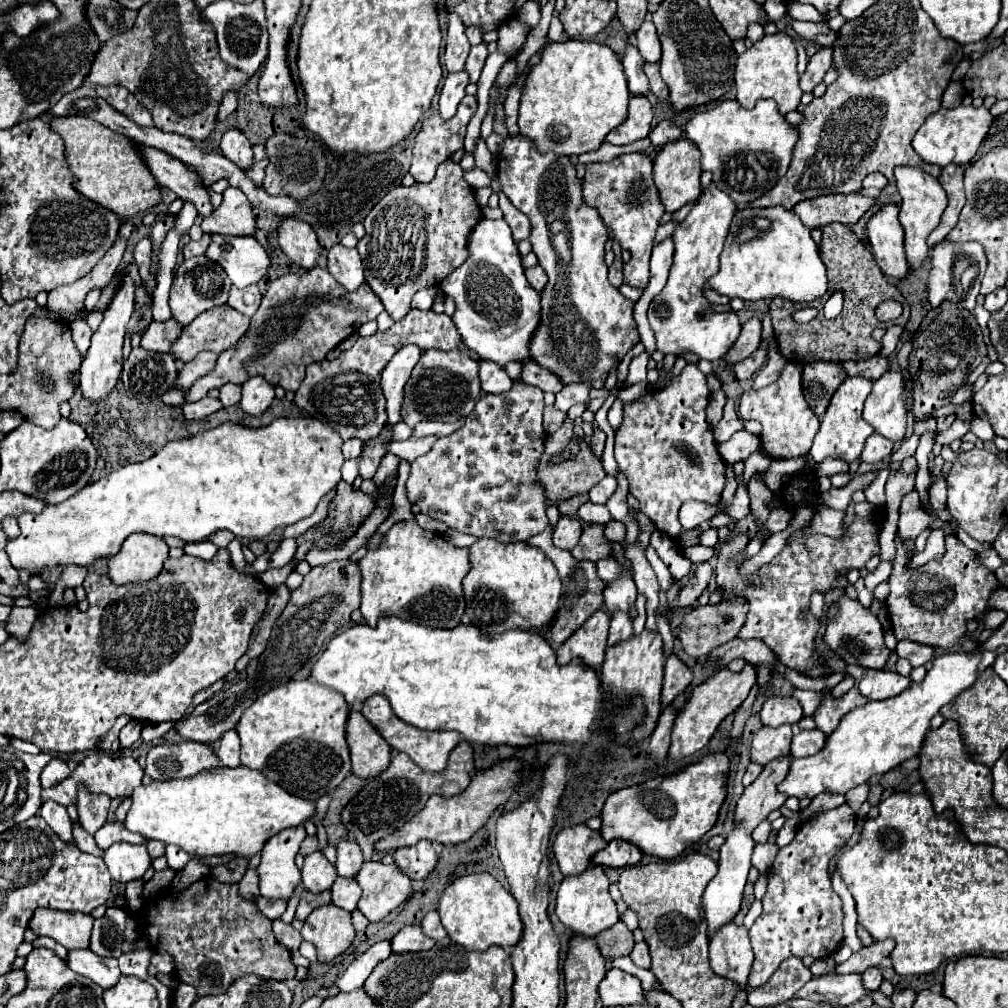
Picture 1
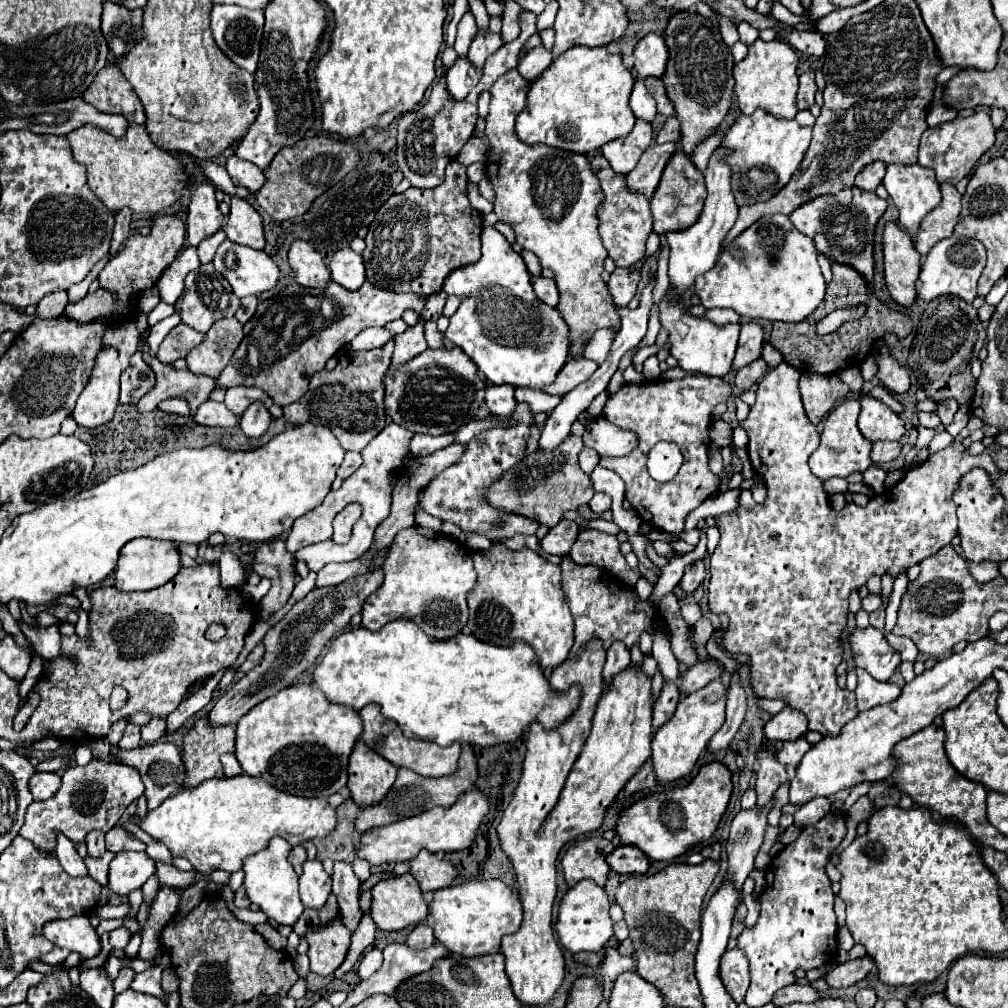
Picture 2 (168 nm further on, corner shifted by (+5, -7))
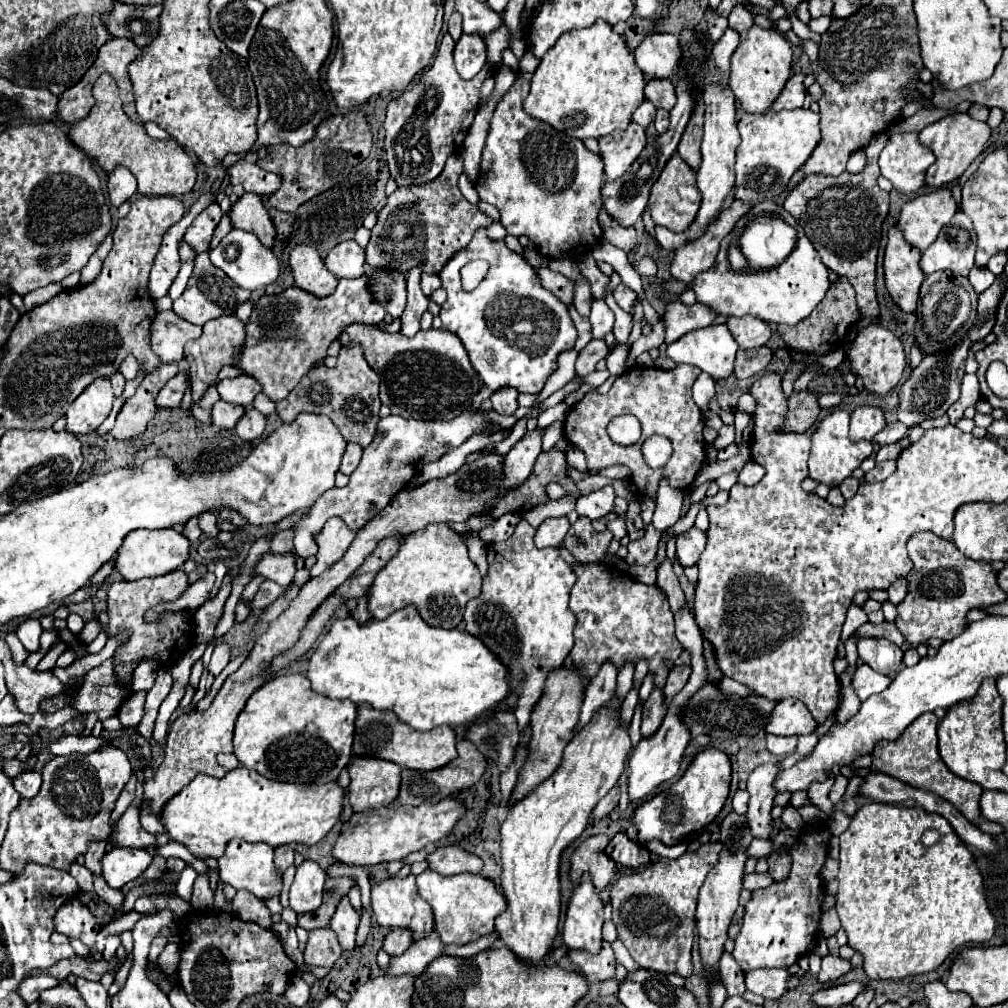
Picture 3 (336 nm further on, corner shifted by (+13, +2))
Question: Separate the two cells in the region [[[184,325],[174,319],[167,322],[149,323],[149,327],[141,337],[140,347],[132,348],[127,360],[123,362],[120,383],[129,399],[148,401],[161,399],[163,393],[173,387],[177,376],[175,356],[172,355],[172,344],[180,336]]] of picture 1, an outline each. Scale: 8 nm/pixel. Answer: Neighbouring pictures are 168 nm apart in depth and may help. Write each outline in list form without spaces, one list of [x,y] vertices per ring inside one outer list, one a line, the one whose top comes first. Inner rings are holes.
[[[174,319],[167,322],[149,323],[149,327],[141,337],[140,347],[149,352],[171,353],[172,344],[180,336],[184,325]]]
[[[132,348],[123,362],[120,383],[129,399],[148,401],[161,399],[173,387],[177,376],[175,356],[172,353],[149,352]]]

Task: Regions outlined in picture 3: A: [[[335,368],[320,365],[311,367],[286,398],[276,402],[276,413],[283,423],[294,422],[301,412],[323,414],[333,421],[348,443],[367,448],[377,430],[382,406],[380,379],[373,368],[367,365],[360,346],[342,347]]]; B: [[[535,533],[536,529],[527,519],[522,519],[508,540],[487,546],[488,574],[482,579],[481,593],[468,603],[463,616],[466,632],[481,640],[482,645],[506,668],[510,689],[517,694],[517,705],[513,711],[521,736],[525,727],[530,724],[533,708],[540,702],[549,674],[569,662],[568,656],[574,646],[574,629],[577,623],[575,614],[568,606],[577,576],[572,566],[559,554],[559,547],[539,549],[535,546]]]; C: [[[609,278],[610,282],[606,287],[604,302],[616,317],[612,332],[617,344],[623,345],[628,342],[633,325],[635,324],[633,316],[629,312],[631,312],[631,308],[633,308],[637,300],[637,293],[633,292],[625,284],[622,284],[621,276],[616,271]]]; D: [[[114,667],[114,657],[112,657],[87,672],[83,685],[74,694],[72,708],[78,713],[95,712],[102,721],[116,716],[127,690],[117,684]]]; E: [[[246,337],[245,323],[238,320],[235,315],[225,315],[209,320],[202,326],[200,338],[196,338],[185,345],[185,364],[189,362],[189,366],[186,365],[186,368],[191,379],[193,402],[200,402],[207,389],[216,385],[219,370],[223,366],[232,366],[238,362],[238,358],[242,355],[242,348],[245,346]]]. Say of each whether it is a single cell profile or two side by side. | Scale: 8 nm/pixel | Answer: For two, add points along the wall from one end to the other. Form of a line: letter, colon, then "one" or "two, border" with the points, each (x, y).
A: one
B: one
C: two, border (621, 283), (612, 291), (613, 298), (628, 312)
D: one
E: one

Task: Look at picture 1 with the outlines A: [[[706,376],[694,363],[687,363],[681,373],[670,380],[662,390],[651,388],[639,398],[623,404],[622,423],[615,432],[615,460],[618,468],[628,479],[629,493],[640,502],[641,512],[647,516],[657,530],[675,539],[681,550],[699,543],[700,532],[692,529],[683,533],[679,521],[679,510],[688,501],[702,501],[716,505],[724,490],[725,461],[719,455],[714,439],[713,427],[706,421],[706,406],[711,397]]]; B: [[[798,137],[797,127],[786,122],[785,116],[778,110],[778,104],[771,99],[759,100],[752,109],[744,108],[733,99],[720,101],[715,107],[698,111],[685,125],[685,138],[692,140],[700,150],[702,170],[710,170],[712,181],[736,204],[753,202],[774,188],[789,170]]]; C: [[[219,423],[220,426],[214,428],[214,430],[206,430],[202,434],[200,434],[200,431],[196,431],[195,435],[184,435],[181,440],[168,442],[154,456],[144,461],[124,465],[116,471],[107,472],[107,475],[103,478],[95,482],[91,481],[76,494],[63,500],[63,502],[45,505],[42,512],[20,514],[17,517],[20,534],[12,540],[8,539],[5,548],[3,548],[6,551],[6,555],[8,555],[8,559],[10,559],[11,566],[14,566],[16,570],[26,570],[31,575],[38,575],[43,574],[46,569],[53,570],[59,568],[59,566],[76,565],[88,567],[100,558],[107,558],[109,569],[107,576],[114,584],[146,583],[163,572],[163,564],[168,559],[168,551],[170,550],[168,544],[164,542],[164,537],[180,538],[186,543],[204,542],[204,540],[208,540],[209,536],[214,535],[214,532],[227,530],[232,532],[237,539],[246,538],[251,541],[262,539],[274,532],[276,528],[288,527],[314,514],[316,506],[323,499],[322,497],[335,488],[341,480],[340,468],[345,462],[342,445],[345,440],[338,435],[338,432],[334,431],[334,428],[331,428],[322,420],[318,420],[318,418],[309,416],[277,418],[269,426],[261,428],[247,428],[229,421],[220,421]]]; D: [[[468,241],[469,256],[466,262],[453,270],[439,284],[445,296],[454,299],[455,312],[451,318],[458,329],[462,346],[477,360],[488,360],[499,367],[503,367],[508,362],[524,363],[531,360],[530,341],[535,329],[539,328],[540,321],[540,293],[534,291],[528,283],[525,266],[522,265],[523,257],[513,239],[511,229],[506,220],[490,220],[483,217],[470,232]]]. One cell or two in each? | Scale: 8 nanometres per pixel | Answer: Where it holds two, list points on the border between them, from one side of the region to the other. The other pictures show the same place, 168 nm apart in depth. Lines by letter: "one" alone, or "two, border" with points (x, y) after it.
A: one
B: one
C: two, border (162, 539), (158, 535), (135, 532), (108, 559)
D: one

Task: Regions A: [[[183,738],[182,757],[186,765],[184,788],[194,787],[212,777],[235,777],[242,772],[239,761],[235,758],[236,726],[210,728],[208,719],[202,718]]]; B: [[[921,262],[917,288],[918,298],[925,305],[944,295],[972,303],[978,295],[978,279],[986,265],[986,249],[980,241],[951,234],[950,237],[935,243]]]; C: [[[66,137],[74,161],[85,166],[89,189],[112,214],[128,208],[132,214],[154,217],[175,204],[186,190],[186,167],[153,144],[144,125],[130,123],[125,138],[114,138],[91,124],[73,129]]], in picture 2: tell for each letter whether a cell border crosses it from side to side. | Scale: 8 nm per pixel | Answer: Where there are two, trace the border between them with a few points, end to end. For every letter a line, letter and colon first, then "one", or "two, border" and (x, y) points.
A: two, border (233, 752), (224, 752), (219, 758), (224, 775)
B: one
C: one

